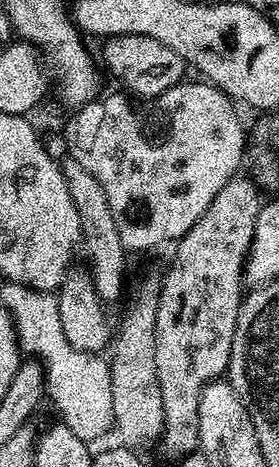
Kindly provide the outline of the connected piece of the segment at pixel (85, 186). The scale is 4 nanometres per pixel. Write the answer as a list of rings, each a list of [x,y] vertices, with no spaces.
[[[68,157],[60,160],[59,166],[67,181],[67,193],[71,193],[71,201],[75,201],[75,213],[79,213],[81,226],[81,243],[83,251],[89,254],[89,263],[93,266],[91,278],[93,292],[106,305],[112,305],[121,295],[125,285],[125,258],[127,252],[123,241],[119,241],[119,229],[115,226],[115,217],[111,214],[111,205],[107,202],[107,193],[103,193],[103,185],[79,165],[79,161]]]

